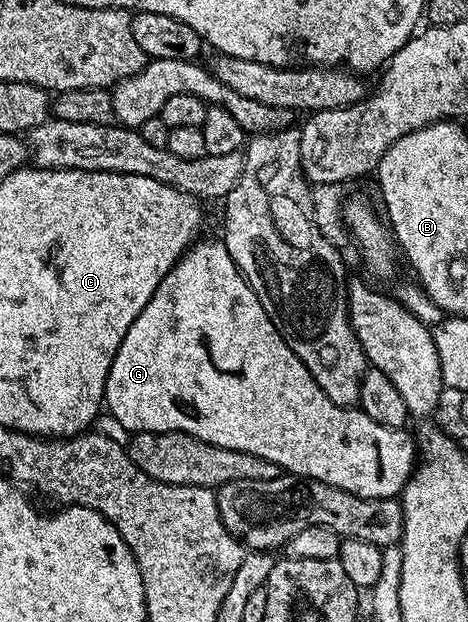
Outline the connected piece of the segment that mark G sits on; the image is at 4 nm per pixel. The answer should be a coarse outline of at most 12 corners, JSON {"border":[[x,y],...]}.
{"border":[[219,238],[126,333],[104,401],[363,499],[418,462],[339,407]]}

